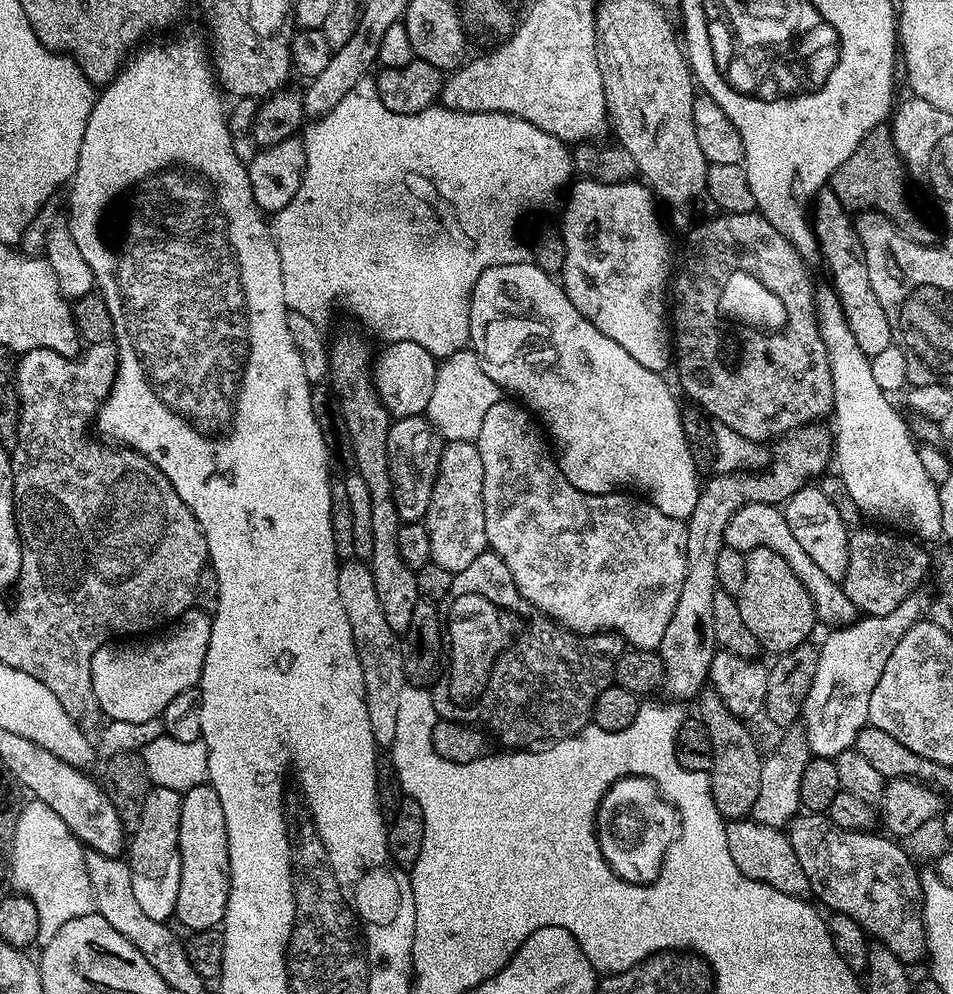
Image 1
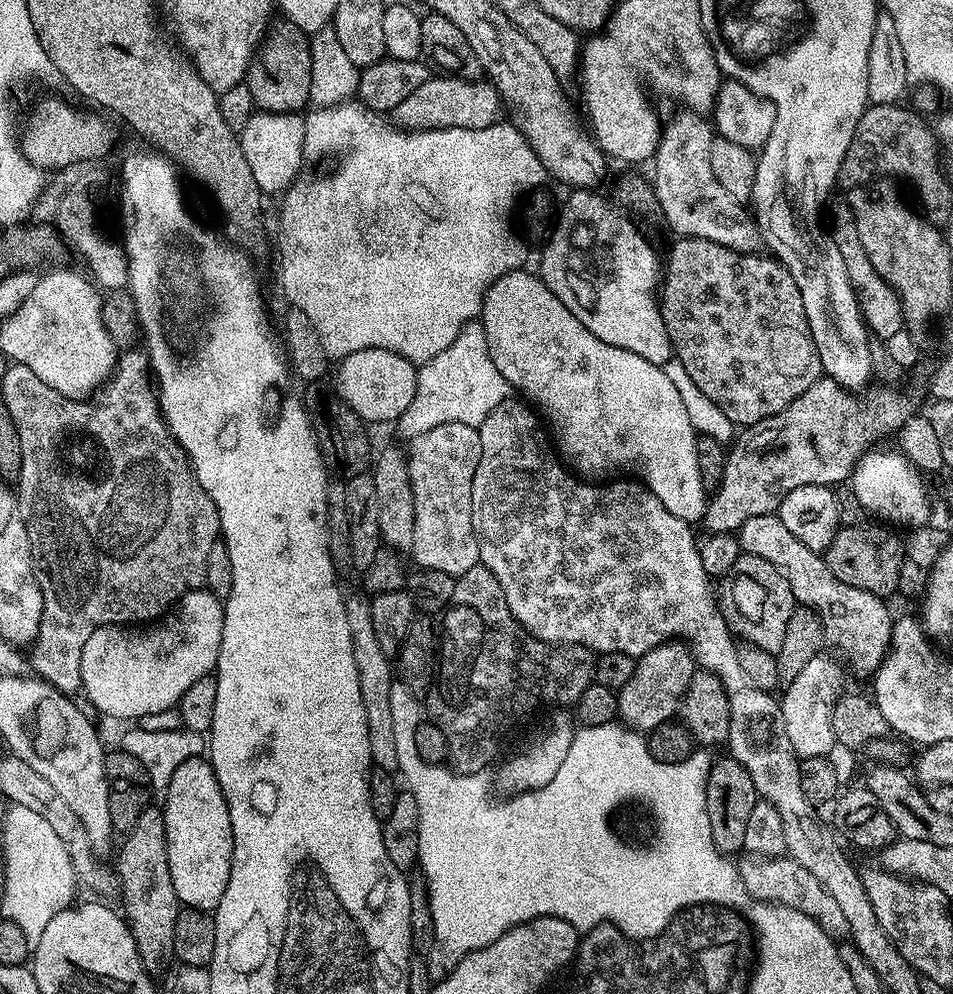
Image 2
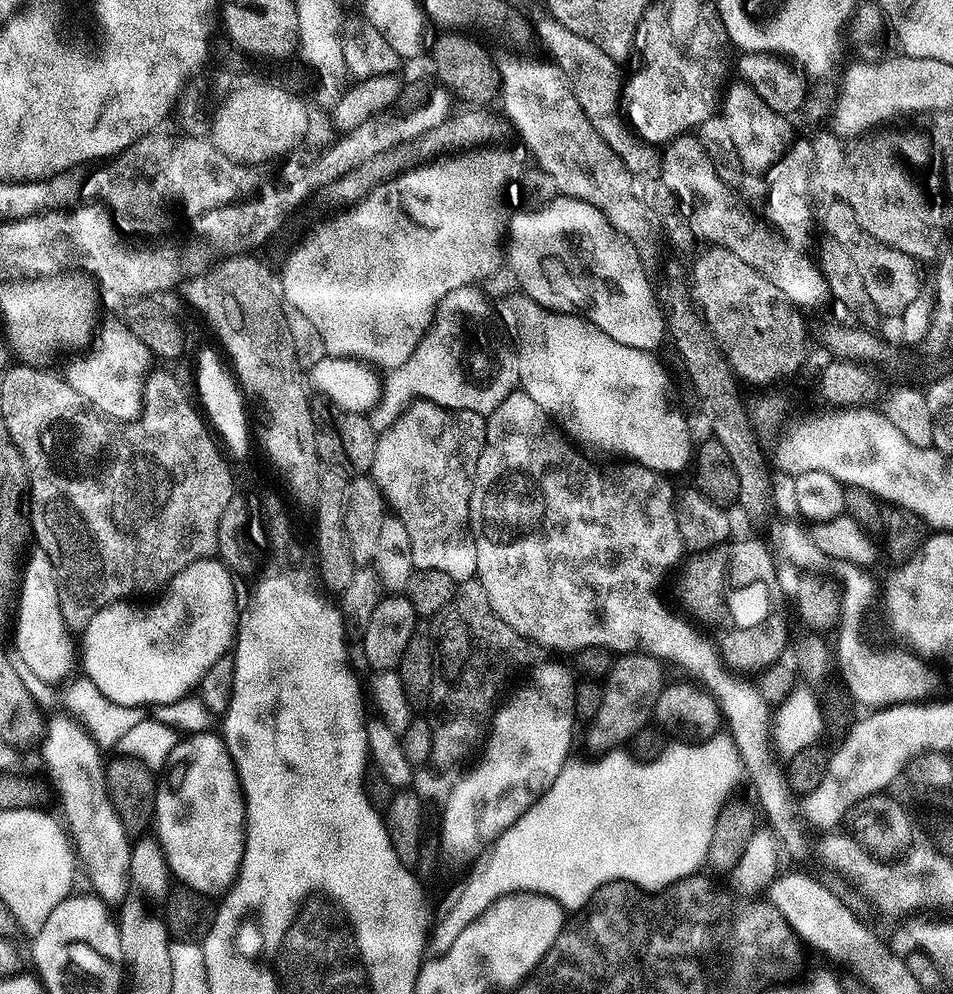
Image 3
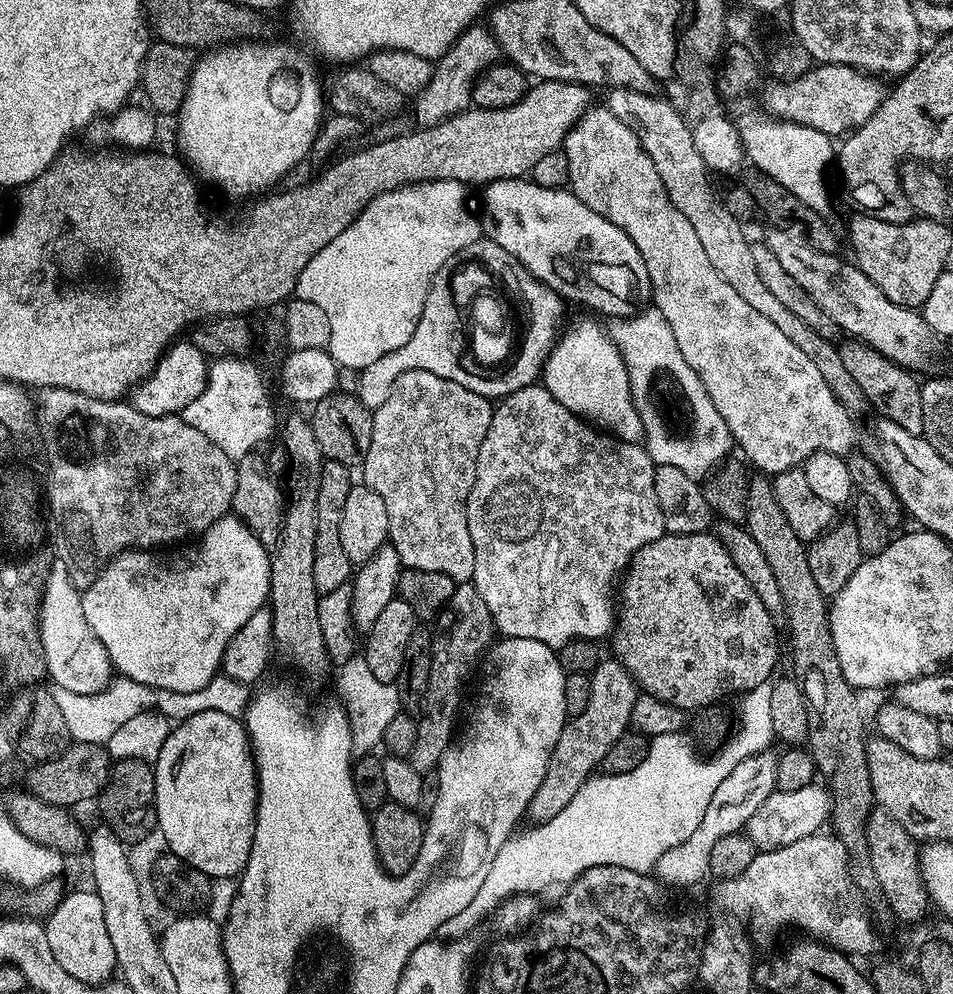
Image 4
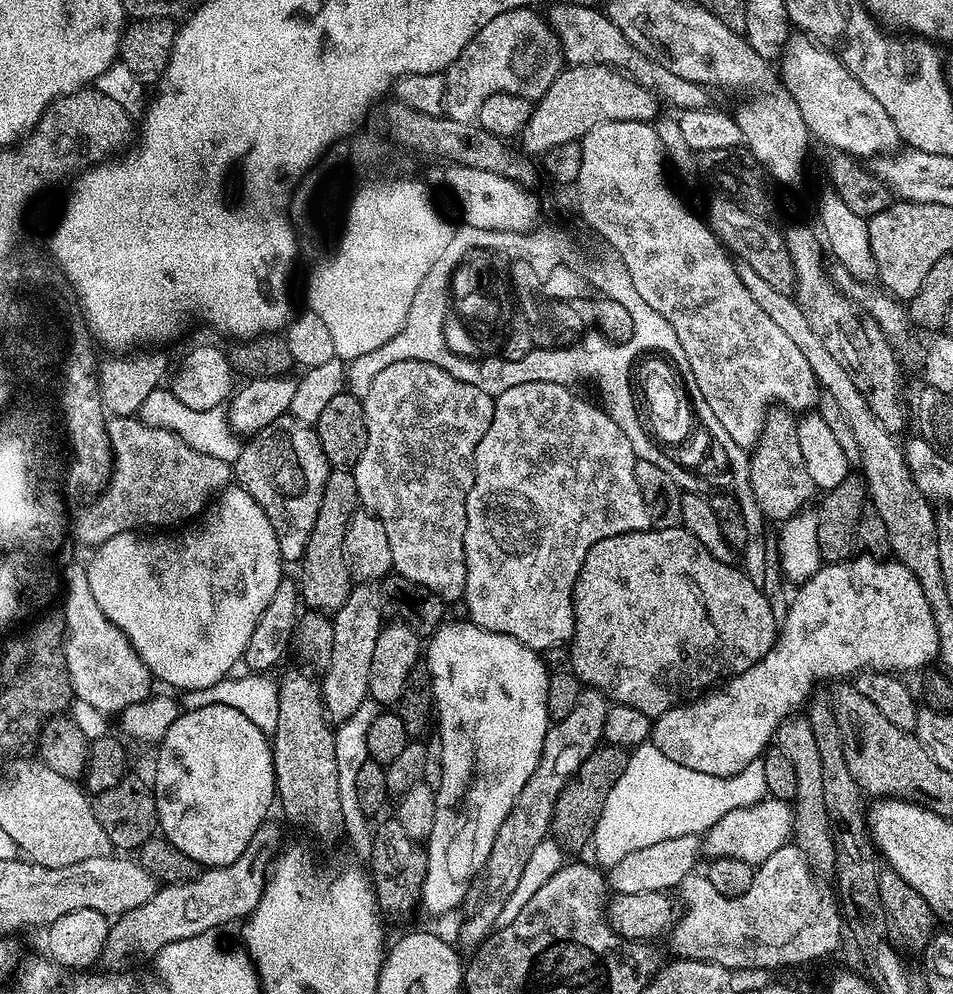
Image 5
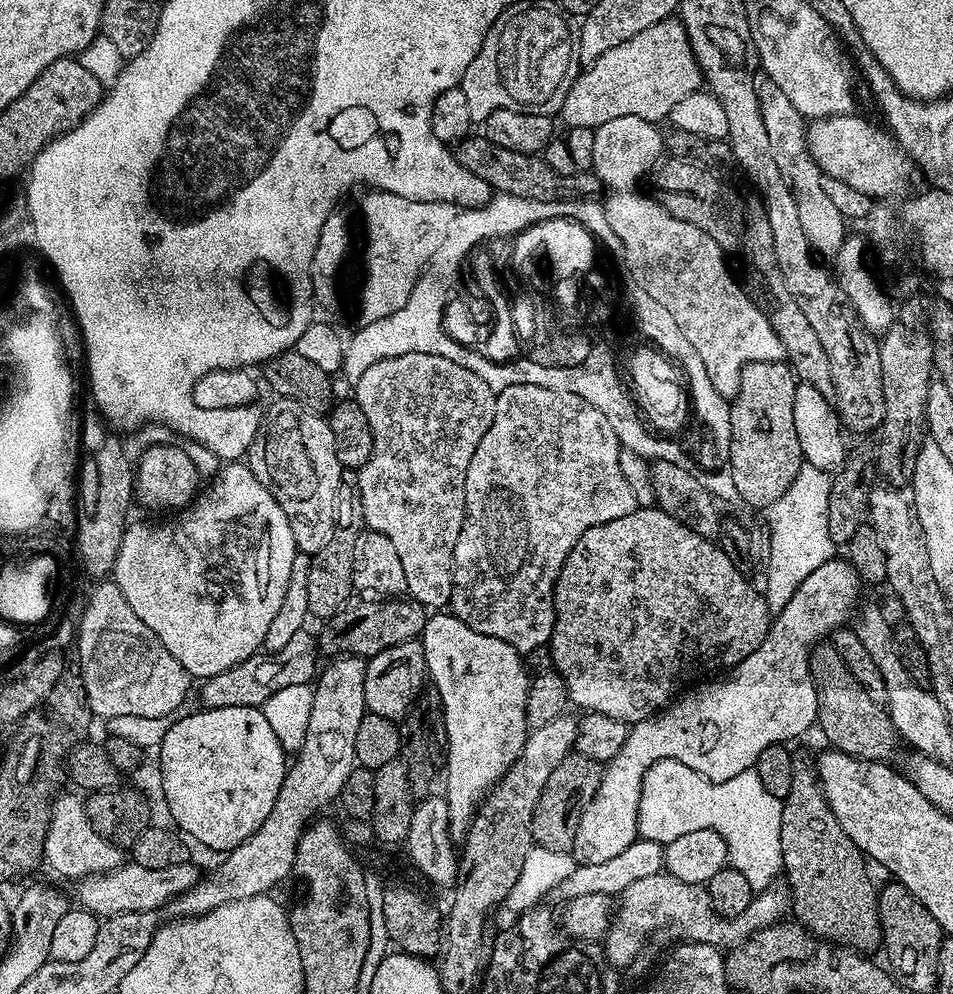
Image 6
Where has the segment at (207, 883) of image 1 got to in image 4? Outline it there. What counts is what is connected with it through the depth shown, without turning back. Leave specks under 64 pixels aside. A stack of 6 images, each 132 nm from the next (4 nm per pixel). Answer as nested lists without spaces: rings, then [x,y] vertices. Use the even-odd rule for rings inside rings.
[[[206,710],[186,718],[171,729],[166,742],[162,745],[161,753],[154,763],[156,774],[156,823],[159,835],[164,835],[164,840],[168,843],[167,851],[173,856],[182,858],[190,866],[194,866],[206,874],[213,881],[228,880],[239,877],[244,871],[246,862],[250,858],[252,849],[252,839],[254,838],[254,826],[256,825],[256,761],[252,758],[252,749],[249,747],[247,727],[237,717],[230,714],[222,714],[218,710]]]

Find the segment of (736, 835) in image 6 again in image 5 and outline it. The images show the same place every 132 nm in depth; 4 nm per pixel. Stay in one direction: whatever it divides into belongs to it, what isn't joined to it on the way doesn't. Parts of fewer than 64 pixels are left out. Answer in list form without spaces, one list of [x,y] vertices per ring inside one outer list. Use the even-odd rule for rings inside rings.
[[[651,742],[631,749],[626,770],[614,782],[592,834],[595,859],[601,865],[617,864],[626,854],[642,846],[654,846],[654,842],[666,842],[670,836],[707,833],[709,826],[730,814],[730,810],[749,808],[765,799],[766,774],[762,774],[759,762],[747,764],[737,776],[711,776],[699,770],[684,772],[684,768],[681,761],[666,758]]]

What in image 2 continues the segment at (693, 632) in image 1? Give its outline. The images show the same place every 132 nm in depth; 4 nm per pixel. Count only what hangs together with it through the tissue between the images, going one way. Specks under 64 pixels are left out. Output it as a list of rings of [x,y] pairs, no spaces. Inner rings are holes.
[[[821,378],[814,382],[814,386],[810,386],[810,390],[806,390],[798,398],[794,398],[794,402],[790,402],[790,406],[786,406],[778,414],[774,414],[765,420],[759,420],[756,424],[745,427],[743,429],[744,437],[737,439],[735,443],[727,449],[726,459],[724,462],[724,473],[720,479],[719,488],[711,493],[708,500],[708,508],[704,511],[702,521],[703,527],[708,527],[709,533],[713,532],[730,532],[739,533],[740,527],[744,525],[750,518],[758,518],[759,516],[770,516],[779,513],[780,503],[786,498],[786,494],[790,494],[790,490],[798,490],[798,486],[806,486],[807,484],[822,484],[825,486],[840,486],[851,477],[852,471],[856,469],[856,464],[860,461],[860,457],[869,447],[871,440],[876,440],[879,436],[895,433],[903,424],[914,415],[917,411],[916,400],[908,392],[895,392],[892,388],[884,388],[872,400],[869,408],[860,408],[860,404],[855,400],[851,391],[843,388],[837,380],[831,378]],[[673,638],[666,644],[654,646],[636,661],[636,670],[630,680],[616,692],[616,711],[627,727],[650,734],[658,726],[669,723],[679,713],[692,679],[698,671],[691,647]]]

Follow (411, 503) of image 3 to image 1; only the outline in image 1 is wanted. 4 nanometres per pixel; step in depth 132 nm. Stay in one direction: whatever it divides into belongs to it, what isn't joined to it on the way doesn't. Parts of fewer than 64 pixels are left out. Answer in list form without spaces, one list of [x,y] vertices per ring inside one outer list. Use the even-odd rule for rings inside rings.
[[[473,441],[445,443],[434,482],[434,494],[430,494],[430,506],[422,521],[430,538],[431,563],[442,566],[442,570],[450,570],[453,574],[466,570],[466,566],[470,566],[470,562],[488,548],[482,502],[483,477],[482,454]]]

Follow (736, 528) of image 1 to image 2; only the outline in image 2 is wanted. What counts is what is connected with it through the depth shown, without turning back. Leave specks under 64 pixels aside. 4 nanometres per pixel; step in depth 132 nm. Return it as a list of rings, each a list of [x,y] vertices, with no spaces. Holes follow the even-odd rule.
[[[779,515],[750,518],[740,527],[738,539],[747,555],[766,558],[766,562],[776,565],[784,573],[797,605],[811,608],[820,615],[824,639],[831,647],[833,644],[840,648],[841,657],[853,656],[862,671],[875,673],[888,653],[894,621],[894,613],[884,605],[887,604],[885,597],[838,582],[838,578],[830,574],[823,555],[812,552],[810,546],[802,546],[802,542],[782,526]]]

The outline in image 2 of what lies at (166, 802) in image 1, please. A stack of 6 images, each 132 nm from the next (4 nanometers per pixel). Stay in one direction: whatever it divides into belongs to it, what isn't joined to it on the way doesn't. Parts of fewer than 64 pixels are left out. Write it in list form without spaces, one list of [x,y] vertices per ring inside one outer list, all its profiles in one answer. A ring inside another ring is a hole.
[[[149,806],[138,814],[138,822],[123,837],[120,857],[114,863],[114,871],[120,881],[119,895],[124,896],[123,915],[132,931],[138,954],[149,976],[160,978],[174,960],[174,926],[182,911],[179,898],[174,894],[174,882],[170,882],[170,862],[166,842],[164,809]]]

